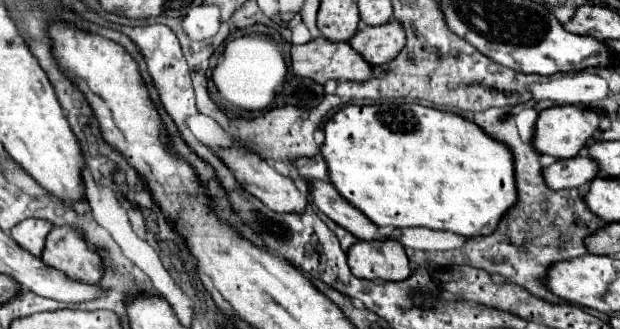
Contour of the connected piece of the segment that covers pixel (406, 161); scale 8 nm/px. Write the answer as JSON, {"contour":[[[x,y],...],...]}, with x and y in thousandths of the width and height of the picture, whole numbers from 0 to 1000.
{"contour":[[[600,316],[600,322],[555,322],[545,334],[523,383],[526,401],[526,432],[519,444],[519,474],[526,480],[529,517],[532,517],[532,547],[539,571],[577,638],[584,638],[603,681],[610,687],[635,687],[635,693],[661,693],[661,687],[681,687],[681,693],[697,693],[697,699],[726,699],[732,711],[761,723],[761,711],[794,711],[813,650],[832,620],[835,584],[832,584],[832,547],[829,547],[829,474],[823,450],[787,413],[774,383],[765,371],[729,347],[729,340],[713,340],[703,328],[687,328],[677,316]]]}

